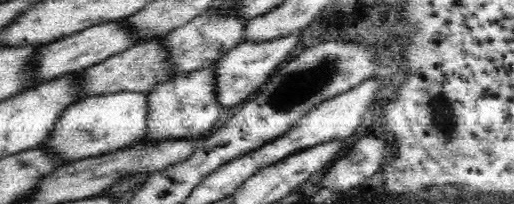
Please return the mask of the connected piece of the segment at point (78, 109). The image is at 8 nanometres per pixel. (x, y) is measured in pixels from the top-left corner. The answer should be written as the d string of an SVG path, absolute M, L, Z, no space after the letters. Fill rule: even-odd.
M121 91L121 93L91 95L91 97L83 99L83 101L79 100L65 109L58 117L58 120L52 127L49 139L39 145L39 148L48 149L59 160L69 164L131 146L133 143L141 141L146 134L147 98L148 94L140 91Z

